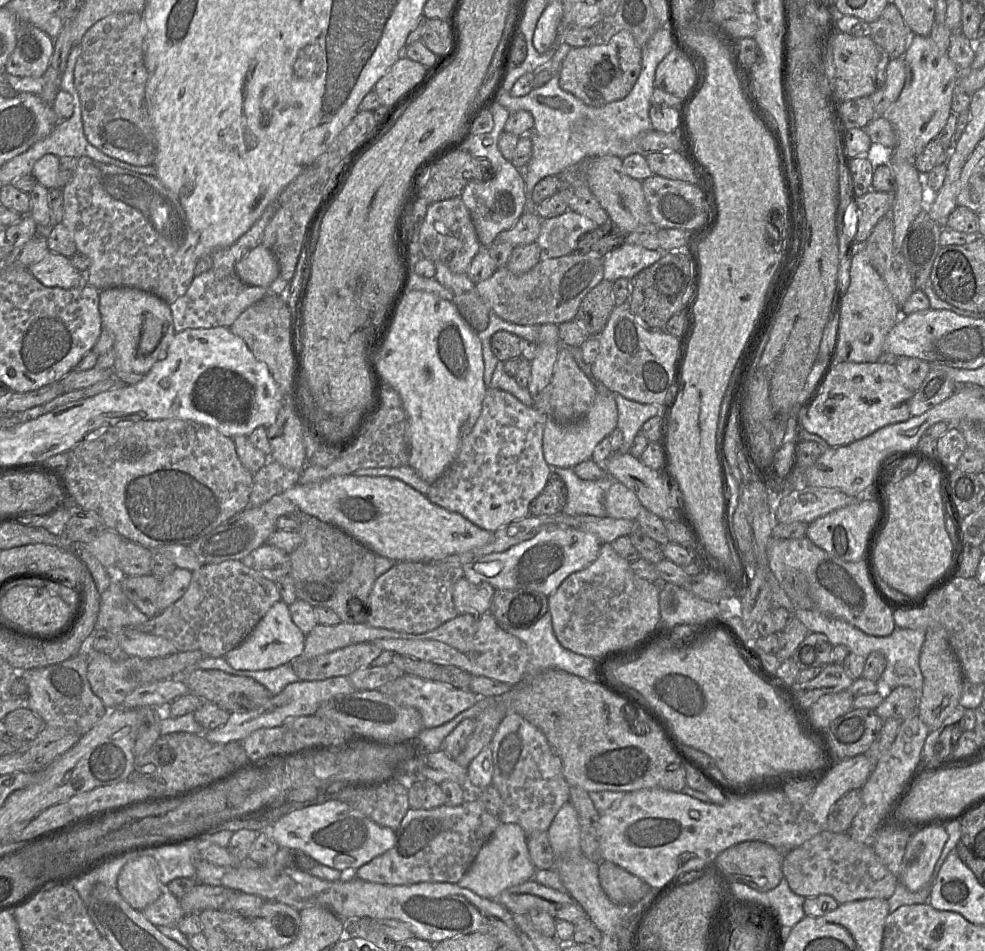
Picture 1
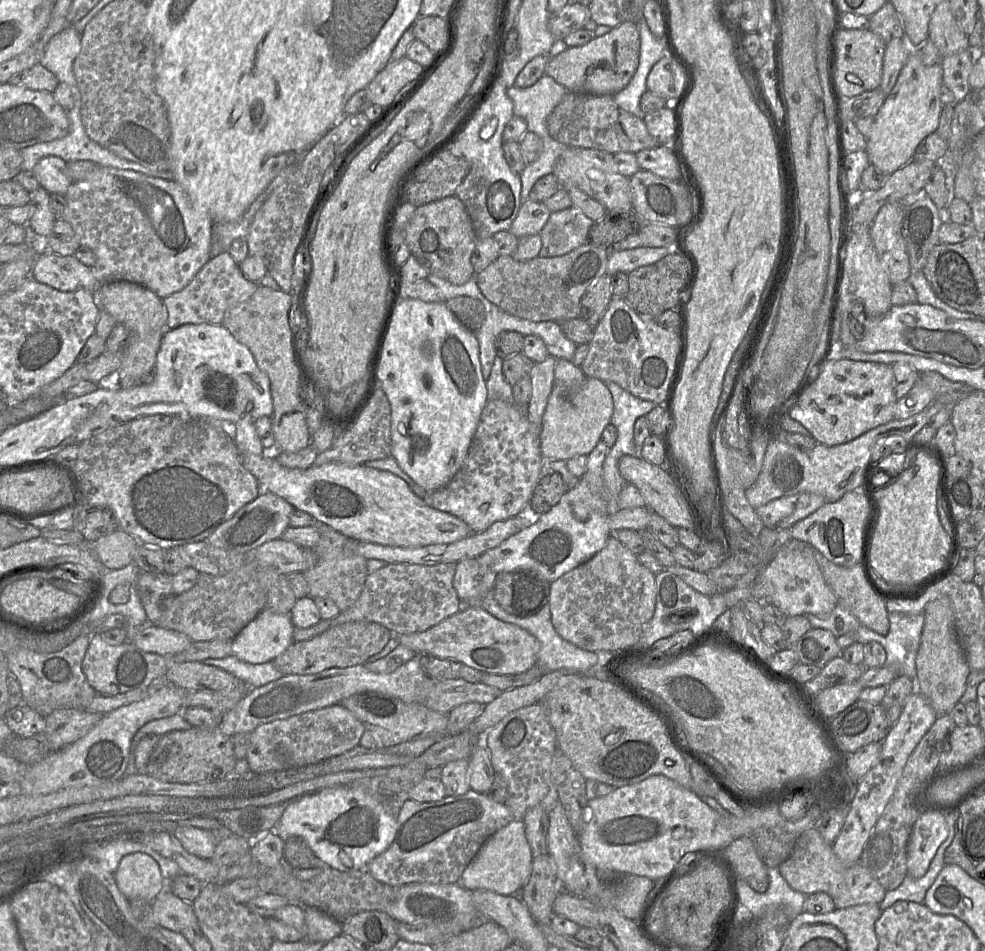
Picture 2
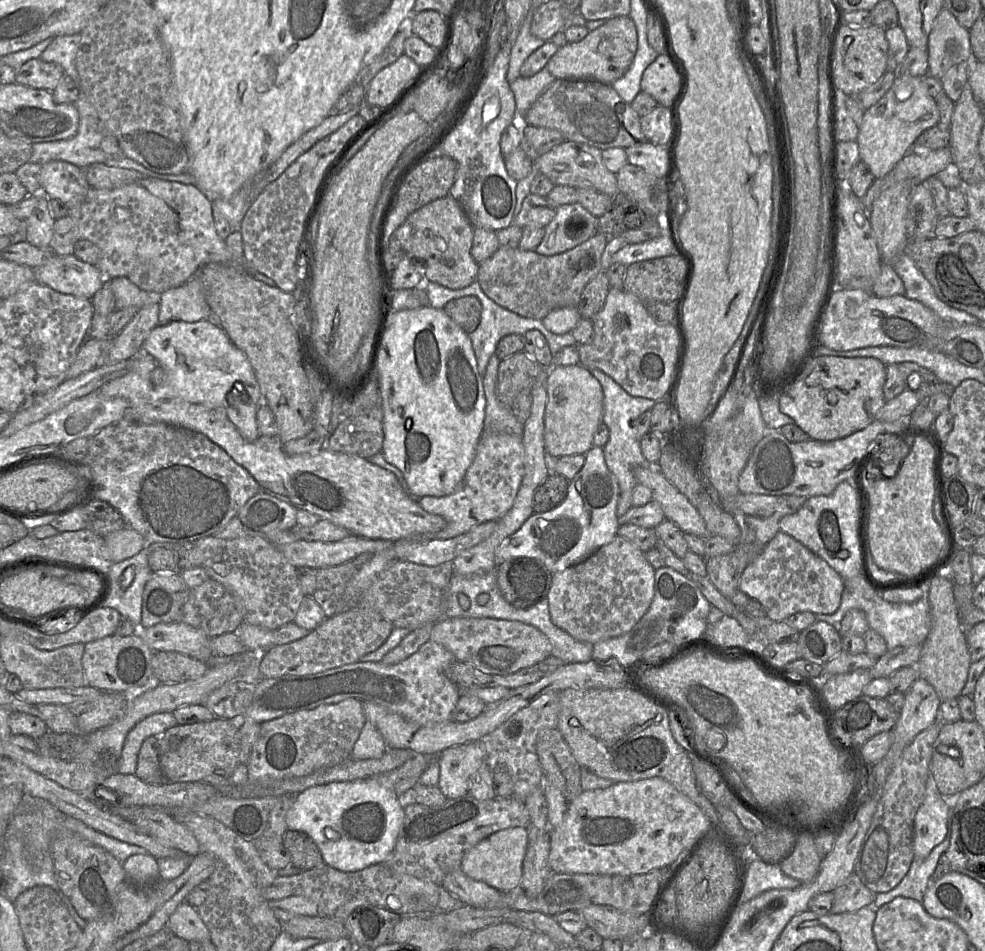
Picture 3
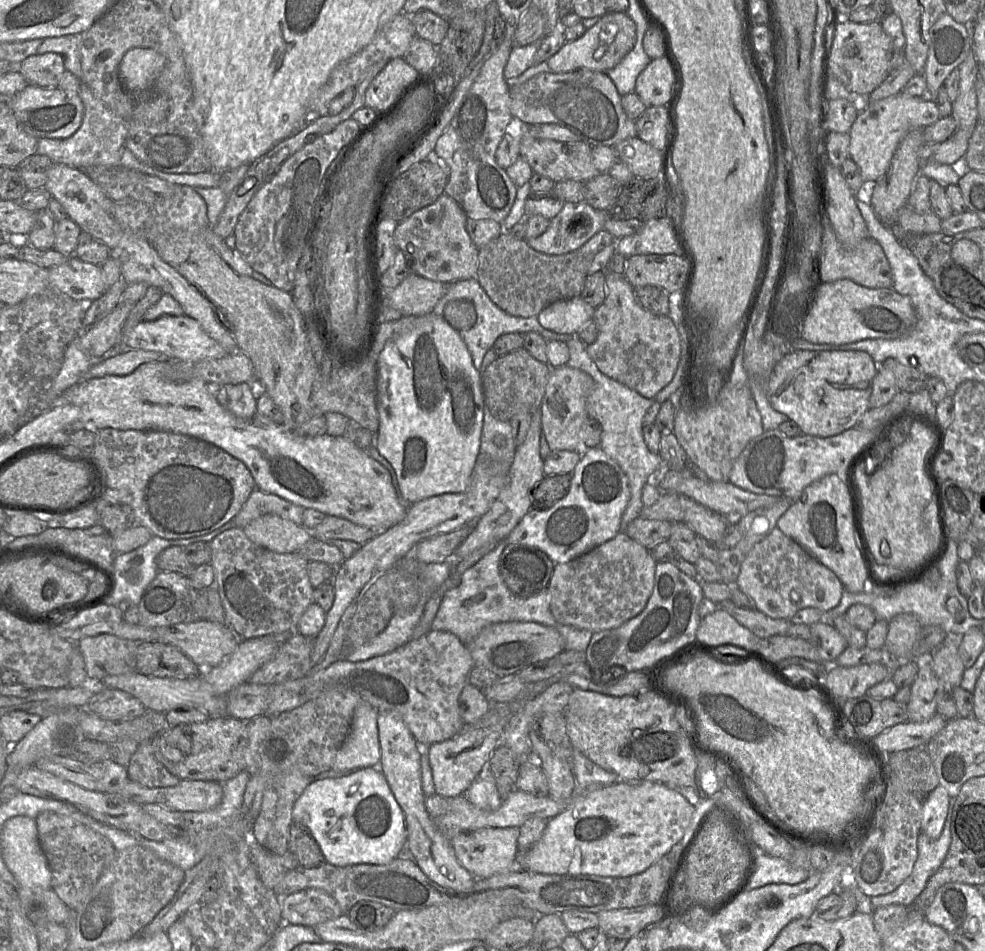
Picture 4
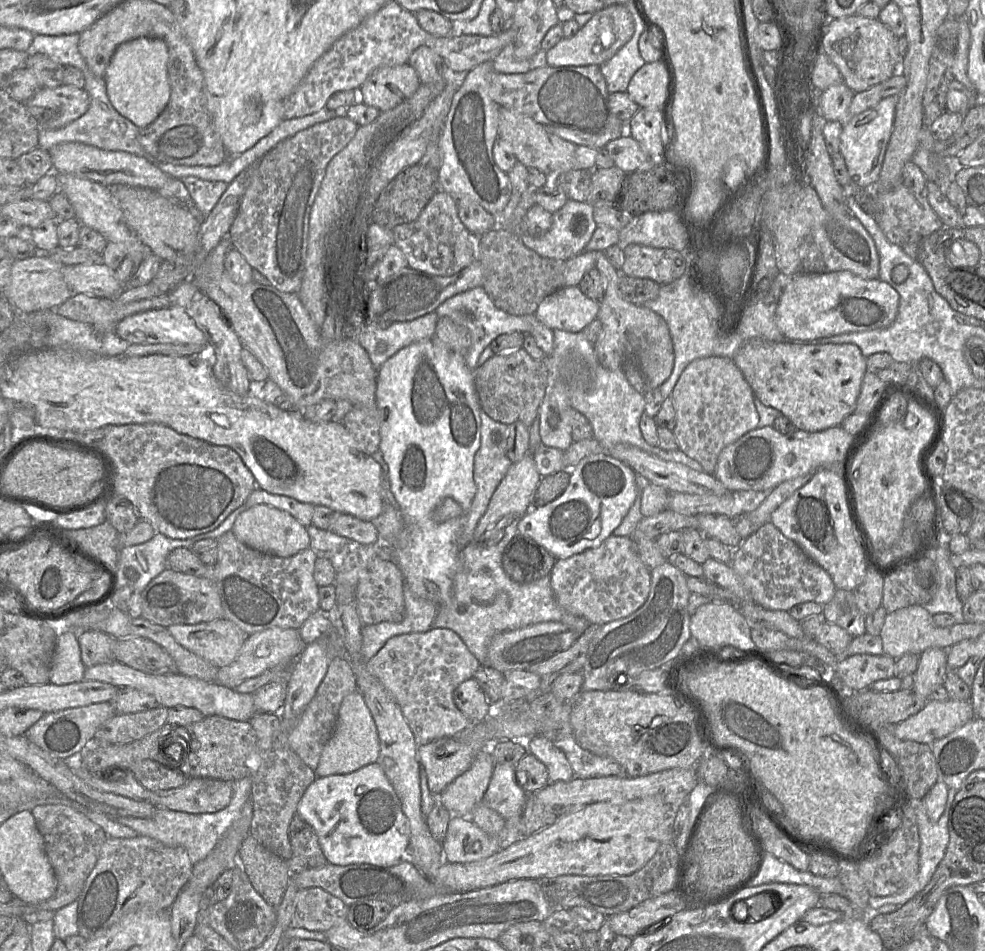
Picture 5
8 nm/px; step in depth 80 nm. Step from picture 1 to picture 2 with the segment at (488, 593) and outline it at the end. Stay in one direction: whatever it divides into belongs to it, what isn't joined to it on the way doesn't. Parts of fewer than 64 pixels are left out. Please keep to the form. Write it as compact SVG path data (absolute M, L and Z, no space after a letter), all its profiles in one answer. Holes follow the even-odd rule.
M478 557L458 561L453 584L460 600L460 610L477 606L494 588L495 578L495 573L483 573Z

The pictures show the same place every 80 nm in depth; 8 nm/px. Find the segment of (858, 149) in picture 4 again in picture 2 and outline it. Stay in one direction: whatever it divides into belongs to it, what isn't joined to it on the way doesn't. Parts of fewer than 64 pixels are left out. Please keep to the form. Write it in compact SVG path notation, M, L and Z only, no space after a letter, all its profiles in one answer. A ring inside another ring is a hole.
M911 49L896 85L873 118L873 126L865 149L870 164L889 176L913 160L921 141L938 129L944 106L941 101L942 86L941 63L927 66L919 54Z

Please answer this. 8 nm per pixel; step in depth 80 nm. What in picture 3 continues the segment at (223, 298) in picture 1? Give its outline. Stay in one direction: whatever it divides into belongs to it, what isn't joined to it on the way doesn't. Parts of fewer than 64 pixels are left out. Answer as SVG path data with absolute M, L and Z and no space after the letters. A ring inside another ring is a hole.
M194 275L180 287L171 288L159 296L159 325L171 321L197 322L212 318L200 278Z

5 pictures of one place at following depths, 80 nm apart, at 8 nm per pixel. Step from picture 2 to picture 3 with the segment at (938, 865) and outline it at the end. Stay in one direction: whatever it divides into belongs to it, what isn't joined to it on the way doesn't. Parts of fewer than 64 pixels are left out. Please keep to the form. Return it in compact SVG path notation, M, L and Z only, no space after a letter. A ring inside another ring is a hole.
M949 799L949 815L945 839L931 851L927 858L914 858L908 873L899 885L889 892L878 893L874 901L876 908L880 908L898 897L909 898L922 903L924 895L932 883L932 875L938 866L939 860L950 846L953 821L952 802L950 800L953 801L954 799Z

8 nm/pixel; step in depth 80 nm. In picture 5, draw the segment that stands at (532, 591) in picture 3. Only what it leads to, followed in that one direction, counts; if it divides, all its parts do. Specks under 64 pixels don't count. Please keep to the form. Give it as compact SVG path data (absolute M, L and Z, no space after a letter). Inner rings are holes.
M516 534L502 554L502 566L510 579L531 583L550 575L555 557L533 539Z

